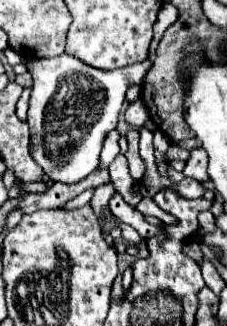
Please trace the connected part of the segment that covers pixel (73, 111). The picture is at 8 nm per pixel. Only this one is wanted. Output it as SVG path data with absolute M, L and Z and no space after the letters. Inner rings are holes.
M63 52L55 58L29 60L27 68L33 76L33 92L27 112L27 124L31 130L31 156L45 170L47 178L65 184L79 182L99 166L103 140L107 132L117 126L125 92L131 84L143 84L143 78L151 68L149 60L103 72Z

